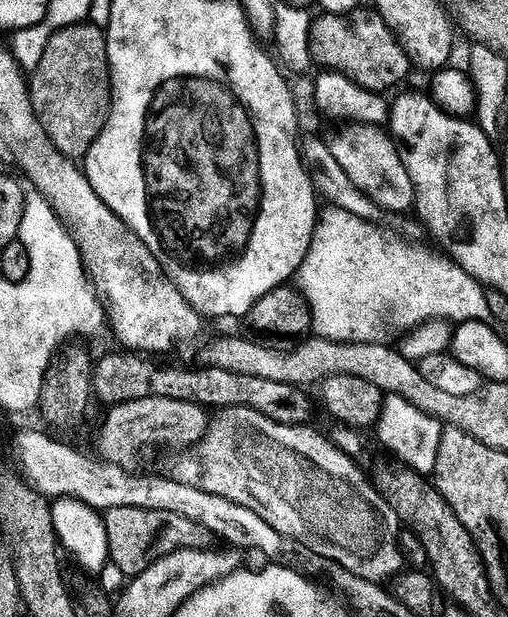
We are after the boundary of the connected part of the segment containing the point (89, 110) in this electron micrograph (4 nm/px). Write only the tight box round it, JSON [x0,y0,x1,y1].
[28,21,112,160]

